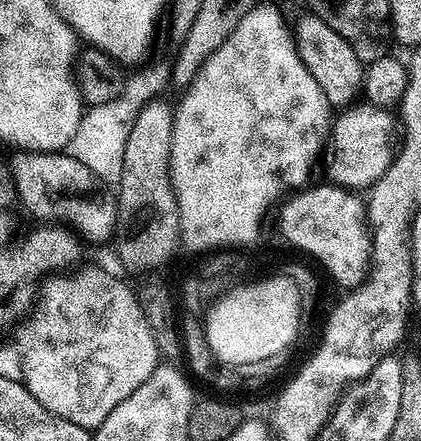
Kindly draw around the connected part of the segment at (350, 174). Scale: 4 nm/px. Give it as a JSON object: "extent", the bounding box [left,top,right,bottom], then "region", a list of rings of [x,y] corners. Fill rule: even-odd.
{"extent":[325,102,397,190],"region":[[[366,102],[342,109],[334,117],[331,135],[325,145],[325,161],[327,160],[326,179],[332,184],[347,190],[370,189],[389,170],[391,161],[397,151],[397,120],[385,108],[374,108]]]}

